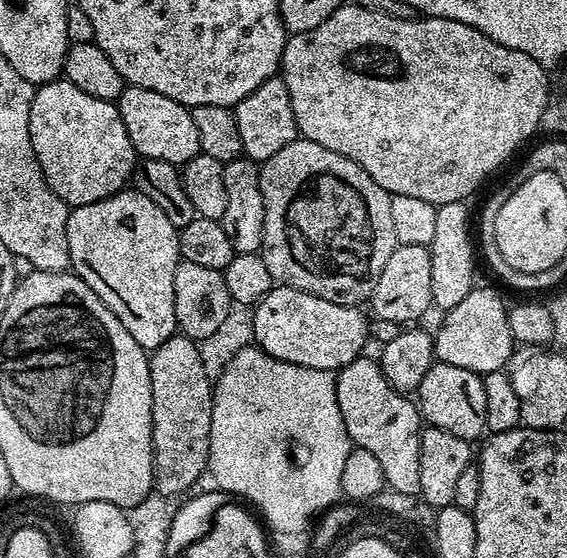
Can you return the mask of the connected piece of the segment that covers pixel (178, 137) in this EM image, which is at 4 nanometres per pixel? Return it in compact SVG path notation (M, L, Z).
M126 86L115 102L123 125L127 125L127 137L131 137L131 145L141 159L184 165L199 154L199 132L195 129L192 110L179 101L171 101L171 97L163 97L163 93L151 89Z

